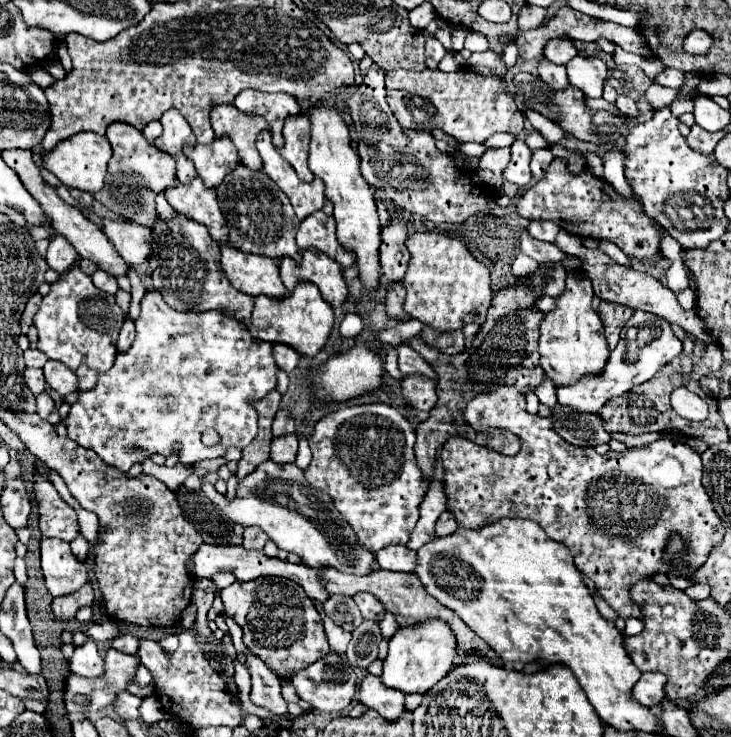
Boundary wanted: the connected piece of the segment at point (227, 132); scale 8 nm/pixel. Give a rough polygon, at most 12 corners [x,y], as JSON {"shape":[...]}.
{"shape":[[233,104],[215,106],[215,138],[231,138],[241,164],[261,170],[255,148],[265,118],[251,118]]}

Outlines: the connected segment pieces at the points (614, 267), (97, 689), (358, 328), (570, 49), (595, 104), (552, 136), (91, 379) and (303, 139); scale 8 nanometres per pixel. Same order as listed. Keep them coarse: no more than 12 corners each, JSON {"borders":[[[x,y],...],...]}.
{"borders":[[[561,230],[553,244],[583,262],[595,296],[651,310],[701,340],[695,310],[649,274],[619,266]],[[109,648],[103,678],[65,678],[69,712],[103,710],[135,674],[137,656]],[[347,314],[340,324],[341,336],[352,338],[364,323],[356,314]],[[569,38],[549,40],[545,58],[567,64],[577,50]],[[603,98],[587,100],[591,110],[605,110],[613,116],[619,116],[621,112],[617,106],[609,104]],[[527,109],[524,116],[549,146],[564,137],[558,124]],[[79,366],[75,370],[81,390],[95,388],[97,372]],[[299,114],[287,118],[279,154],[303,182],[313,182],[307,166],[311,124]]]}

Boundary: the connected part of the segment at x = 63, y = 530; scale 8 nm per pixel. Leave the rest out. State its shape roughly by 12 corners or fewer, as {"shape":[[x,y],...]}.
{"shape":[[37,476],[39,530],[71,542],[79,534],[77,512],[55,486]]}

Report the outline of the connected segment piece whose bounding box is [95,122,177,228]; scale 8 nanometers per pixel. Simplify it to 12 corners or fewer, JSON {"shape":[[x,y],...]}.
{"shape":[[123,122],[95,194],[123,220],[151,228],[155,196],[177,186],[175,160]]}

